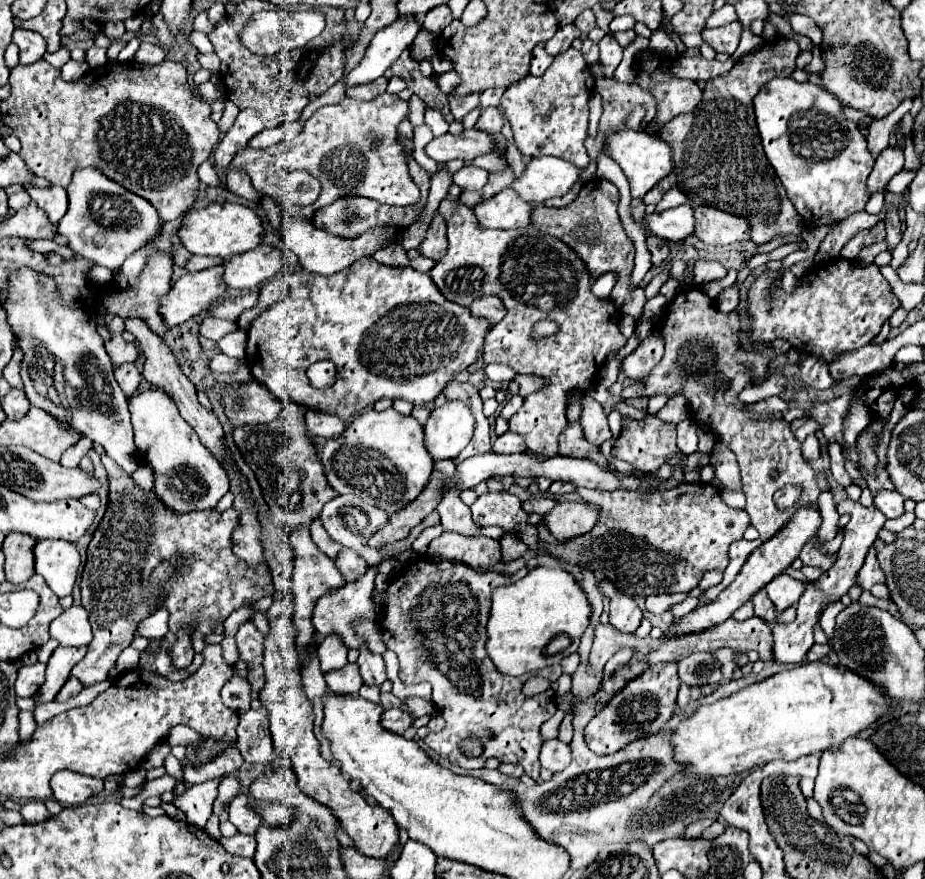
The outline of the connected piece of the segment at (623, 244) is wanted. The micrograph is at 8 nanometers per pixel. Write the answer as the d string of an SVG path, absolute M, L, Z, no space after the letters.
M594 177L594 181L586 181L583 184L578 197L570 205L560 207L560 209L546 207L546 205L534 207L530 223L538 231L544 231L544 233L564 241L568 247L572 247L576 251L576 255L580 255L580 259L584 259L584 265L588 267L588 271L592 271L594 281L608 271L618 273L620 281L612 289L612 301L616 303L616 307L622 313L628 313L630 317L634 317L634 321L638 321L642 317L646 297L644 297L642 287L634 289L632 293L628 291L630 289L630 273L634 269L634 243L628 239L628 235L624 233L624 227L620 223L618 199L620 199L620 195L618 195L616 185L612 185L606 179Z

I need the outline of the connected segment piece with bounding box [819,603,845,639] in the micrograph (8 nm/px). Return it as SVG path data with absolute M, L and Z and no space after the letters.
M830 603L822 612L819 619L819 624L826 634L828 639L832 639L835 632L836 616L843 611L845 608L834 609L834 606L830 607Z

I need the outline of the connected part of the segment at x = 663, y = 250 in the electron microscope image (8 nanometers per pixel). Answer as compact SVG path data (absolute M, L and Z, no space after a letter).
M648 235L646 237L646 245L648 245L648 251L652 255L652 265L662 265L668 255L670 255L670 247L666 245L664 239L658 239L658 237L652 237Z

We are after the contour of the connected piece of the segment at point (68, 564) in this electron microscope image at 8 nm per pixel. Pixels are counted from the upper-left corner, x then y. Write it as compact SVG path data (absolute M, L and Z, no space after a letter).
M42 539L34 547L36 573L44 577L48 587L58 595L70 595L78 577L80 553L74 543Z

